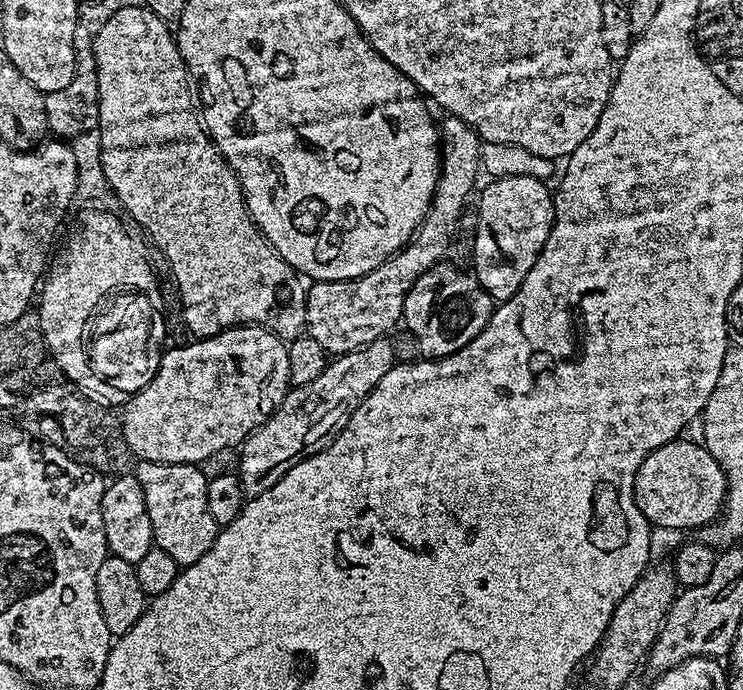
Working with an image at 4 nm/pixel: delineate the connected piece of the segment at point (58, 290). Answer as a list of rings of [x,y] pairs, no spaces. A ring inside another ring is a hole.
[[[93,208],[84,210],[76,229],[69,234],[64,249],[61,252],[59,249],[55,253],[38,292],[38,304],[40,300],[38,332],[53,361],[77,388],[105,401],[112,400],[115,396],[121,398],[133,396],[135,392],[147,386],[150,378],[154,378],[161,355],[166,348],[164,300],[160,297],[159,286],[156,285],[156,276],[152,273],[148,252],[128,233],[129,225],[123,219],[120,221],[120,218],[115,212],[103,212]],[[82,362],[96,362],[96,364],[108,362],[112,366],[84,368]]]

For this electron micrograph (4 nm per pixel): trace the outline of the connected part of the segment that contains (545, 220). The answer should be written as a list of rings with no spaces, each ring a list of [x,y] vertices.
[[[498,177],[484,188],[480,196],[480,213],[476,216],[476,237],[472,240],[472,264],[477,282],[492,295],[493,301],[509,300],[522,286],[522,278],[530,274],[530,266],[538,262],[538,254],[546,246],[546,238],[550,238],[552,223],[556,217],[556,201],[549,186],[538,177]]]

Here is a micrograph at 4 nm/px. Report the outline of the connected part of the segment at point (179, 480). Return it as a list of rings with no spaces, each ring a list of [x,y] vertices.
[[[140,460],[134,468],[146,498],[146,514],[150,514],[155,547],[170,554],[179,566],[198,562],[216,540],[218,526],[210,515],[210,506],[206,506],[209,477],[204,476],[204,470],[194,464],[163,464],[149,460]]]

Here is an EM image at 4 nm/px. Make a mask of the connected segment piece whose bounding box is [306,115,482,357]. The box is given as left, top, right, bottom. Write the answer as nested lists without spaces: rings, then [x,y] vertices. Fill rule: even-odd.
[[[445,115],[439,125],[441,154],[440,177],[436,183],[436,197],[420,228],[401,252],[396,252],[382,266],[357,280],[318,280],[306,292],[306,332],[333,357],[358,350],[375,340],[383,340],[404,315],[406,294],[410,286],[426,274],[435,264],[441,263],[452,244],[456,223],[464,212],[464,203],[476,184],[476,174],[481,171],[480,148],[482,141],[476,131],[457,116]]]

